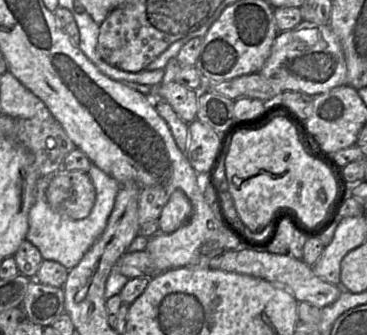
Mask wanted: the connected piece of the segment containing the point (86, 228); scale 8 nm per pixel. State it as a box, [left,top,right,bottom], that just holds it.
[26,164,121,270]

